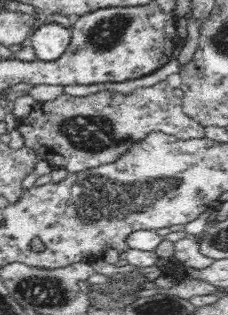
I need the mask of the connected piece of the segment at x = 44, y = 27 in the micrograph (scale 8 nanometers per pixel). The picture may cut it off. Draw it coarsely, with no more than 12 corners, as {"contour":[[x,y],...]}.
{"contour":[[48,21],[34,28],[37,59],[51,62],[70,45],[71,27]]}

